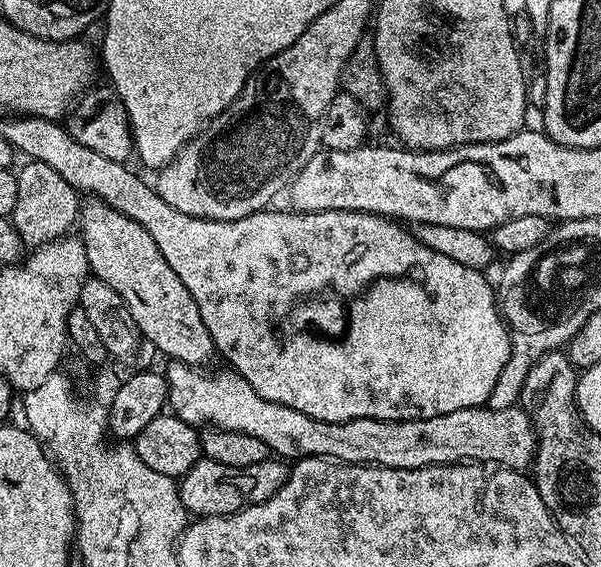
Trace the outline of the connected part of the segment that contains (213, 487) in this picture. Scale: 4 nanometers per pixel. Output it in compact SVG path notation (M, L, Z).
M202 456L179 482L181 502L193 516L224 516L237 514L249 506L265 502L288 480L290 467L281 460L251 464L247 468L231 468Z

